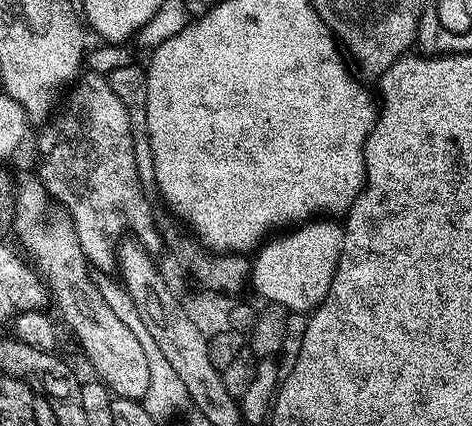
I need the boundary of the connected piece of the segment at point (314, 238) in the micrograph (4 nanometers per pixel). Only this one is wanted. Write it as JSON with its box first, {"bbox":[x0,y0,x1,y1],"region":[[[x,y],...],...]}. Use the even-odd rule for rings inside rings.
{"bbox":[251,220,345,312],"region":[[[309,220],[282,234],[285,234],[282,238],[270,237],[270,242],[266,241],[256,251],[257,258],[252,259],[251,286],[265,297],[266,303],[274,302],[290,312],[312,312],[331,288],[345,227],[337,220]]]}

